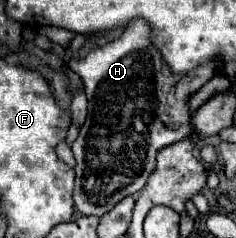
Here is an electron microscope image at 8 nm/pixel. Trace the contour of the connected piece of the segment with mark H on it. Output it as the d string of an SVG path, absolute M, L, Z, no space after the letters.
M134 20L134 24L128 24L128 28L118 40L102 48L96 48L84 58L84 62L72 60L70 68L82 78L84 92L88 96L88 116L80 128L78 138L72 144L72 152L76 158L74 204L86 216L104 216L122 198L136 194L144 188L148 176L156 168L156 154L162 148L186 138L192 132L190 130L192 114L190 114L190 108L186 106L188 96L214 76L214 68L206 64L186 76L180 76L172 96L172 72L166 68L166 62L150 44L148 24L142 24L142 20Z

